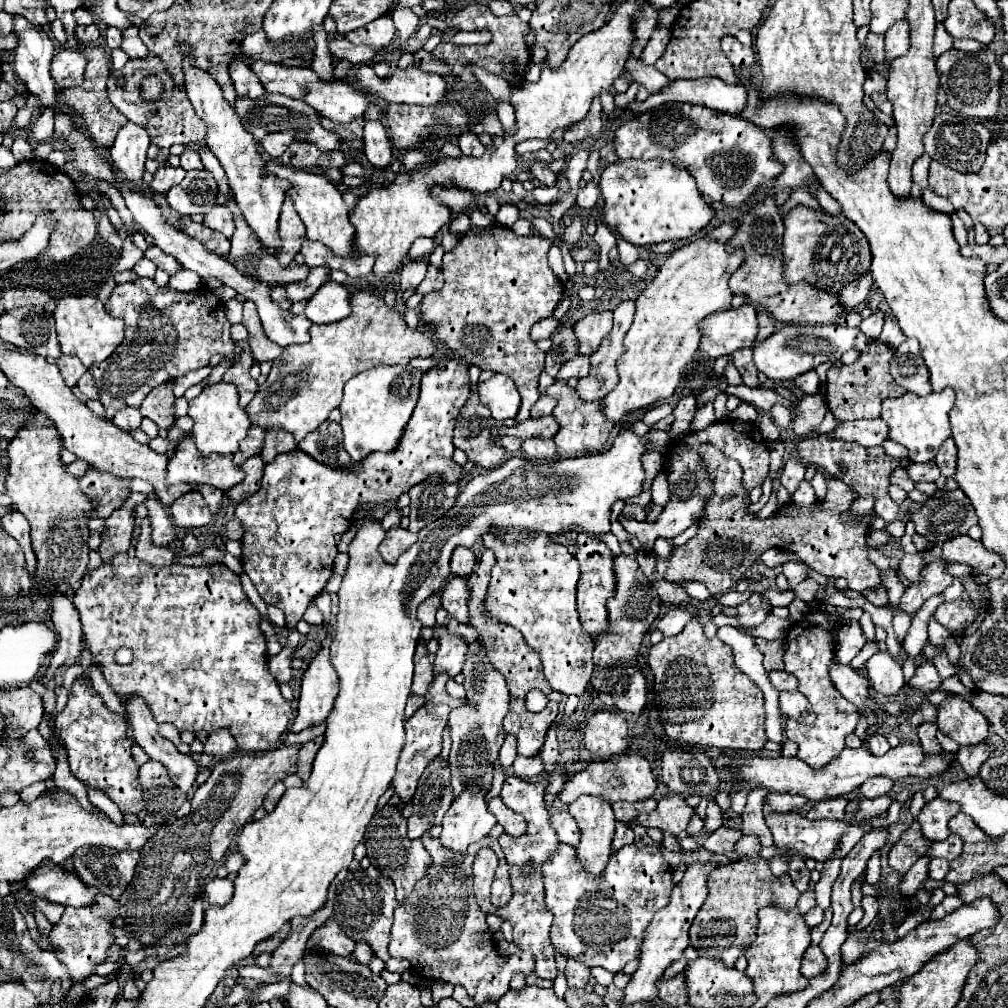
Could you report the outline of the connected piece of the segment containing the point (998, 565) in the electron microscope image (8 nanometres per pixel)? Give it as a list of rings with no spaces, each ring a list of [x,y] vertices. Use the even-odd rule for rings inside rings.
[[[967,534],[957,536],[951,542],[943,544],[943,560],[947,562],[961,562],[977,568],[981,574],[987,574],[991,578],[997,578],[1005,570],[1005,562],[1001,554],[989,552],[981,540],[971,540]],[[1001,570],[1001,574],[999,574]]]

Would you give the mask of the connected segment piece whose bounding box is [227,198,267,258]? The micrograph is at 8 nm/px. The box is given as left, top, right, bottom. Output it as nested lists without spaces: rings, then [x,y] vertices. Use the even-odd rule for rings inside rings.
[[[231,198],[231,202],[227,204],[227,208],[233,212],[233,216],[235,216],[235,224],[237,224],[237,230],[235,230],[233,238],[231,238],[231,254],[233,254],[233,258],[267,254],[267,250],[255,240],[253,230],[247,228],[247,224],[245,224],[245,220],[241,218],[241,212],[237,210],[237,204],[235,204],[233,198]]]

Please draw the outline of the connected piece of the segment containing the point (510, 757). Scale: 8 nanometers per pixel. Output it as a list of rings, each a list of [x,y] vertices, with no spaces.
[[[505,736],[505,744],[503,744],[501,752],[499,752],[499,764],[505,770],[509,770],[513,760],[515,760],[515,756],[517,756],[517,740],[513,736]]]

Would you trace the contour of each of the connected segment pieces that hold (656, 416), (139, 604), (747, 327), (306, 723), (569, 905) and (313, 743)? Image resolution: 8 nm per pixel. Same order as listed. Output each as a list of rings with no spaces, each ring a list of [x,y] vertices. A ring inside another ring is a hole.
[[[669,400],[669,402],[665,402],[665,404],[661,404],[661,406],[653,408],[653,410],[649,410],[649,412],[643,416],[643,422],[645,422],[647,426],[651,426],[651,424],[667,418],[667,416],[675,410],[675,406],[677,406],[677,400]]]
[[[117,554],[113,558],[113,564],[105,562],[101,568],[97,568],[93,572],[87,572],[83,576],[81,586],[79,586],[79,590],[77,590],[75,598],[73,598],[73,604],[75,604],[75,608],[79,610],[79,616],[81,616],[81,626],[83,626],[87,648],[89,648],[93,660],[97,662],[97,666],[101,668],[101,672],[105,674],[107,682],[119,694],[121,700],[125,700],[125,696],[129,696],[129,694],[143,696],[159,724],[161,722],[171,722],[179,730],[191,730],[191,732],[207,730],[207,732],[215,732],[217,728],[227,728],[227,730],[231,730],[233,738],[237,740],[237,746],[243,752],[263,752],[263,750],[275,746],[281,740],[281,736],[287,730],[287,724],[291,720],[291,704],[281,696],[279,684],[277,684],[277,680],[271,676],[271,672],[267,668],[265,636],[259,630],[261,614],[249,602],[249,598],[245,596],[239,576],[233,570],[229,570],[225,564],[215,564],[211,568],[207,568],[207,566],[205,568],[187,568],[187,566],[179,566],[179,564],[171,564],[169,568],[153,568],[151,564],[145,564],[143,560],[137,560],[137,556]],[[123,646],[133,650],[133,660],[127,666],[121,666],[121,664],[115,662],[115,652],[119,648],[123,648]]]
[[[751,304],[713,314],[709,320],[705,318],[701,322],[701,360],[733,354],[739,348],[751,348],[757,338],[757,328],[757,310]]]
[[[327,634],[321,642],[319,652],[315,654],[309,668],[303,674],[299,712],[293,720],[291,732],[301,732],[305,728],[321,724],[333,708],[333,700],[337,698],[337,674],[335,668],[329,664],[331,642],[333,636]]]
[[[635,842],[621,848],[617,854],[611,856],[603,876],[591,876],[591,872],[585,872],[585,868],[581,868],[577,860],[575,848],[567,844],[559,844],[557,852],[553,852],[553,856],[549,856],[549,860],[541,866],[541,872],[543,872],[547,908],[555,914],[551,926],[553,946],[567,958],[579,960],[587,966],[605,968],[611,974],[621,972],[629,960],[639,958],[637,952],[641,952],[639,944],[643,940],[643,932],[653,920],[655,912],[669,904],[669,896],[675,886],[671,880],[671,866],[663,860],[661,844],[657,842],[653,844]]]
[[[323,736],[313,738],[313,740],[309,740],[307,744],[301,746],[301,750],[299,750],[299,764],[297,764],[299,766],[297,776],[301,780],[309,780],[309,772],[313,768],[313,756],[317,756],[317,748],[321,746],[321,742],[323,742]]]

